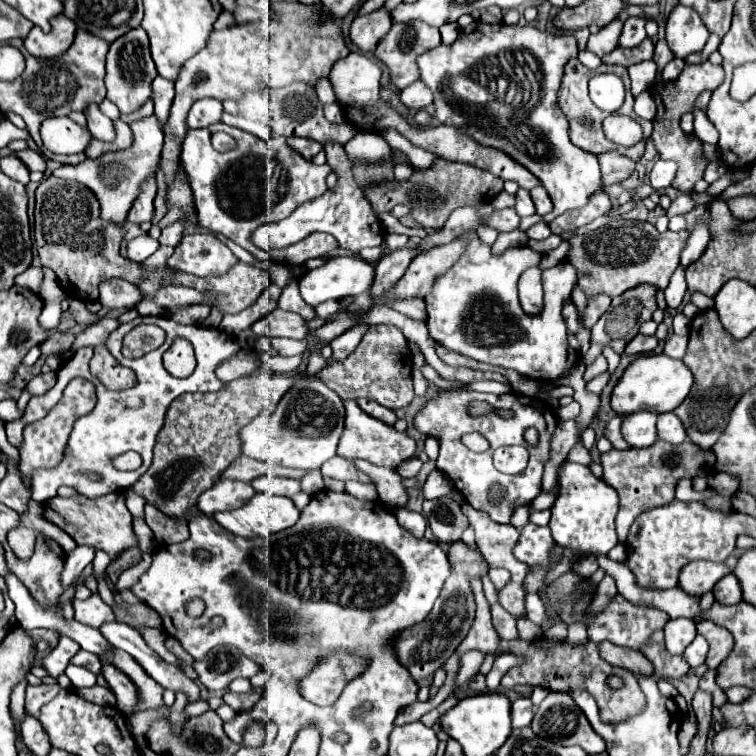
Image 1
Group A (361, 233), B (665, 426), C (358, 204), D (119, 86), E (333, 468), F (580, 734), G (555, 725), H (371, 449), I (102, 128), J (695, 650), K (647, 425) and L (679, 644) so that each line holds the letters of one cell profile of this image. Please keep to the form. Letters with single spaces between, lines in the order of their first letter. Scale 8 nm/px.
A C
B
D
E
F G
H
I
J
K
L

